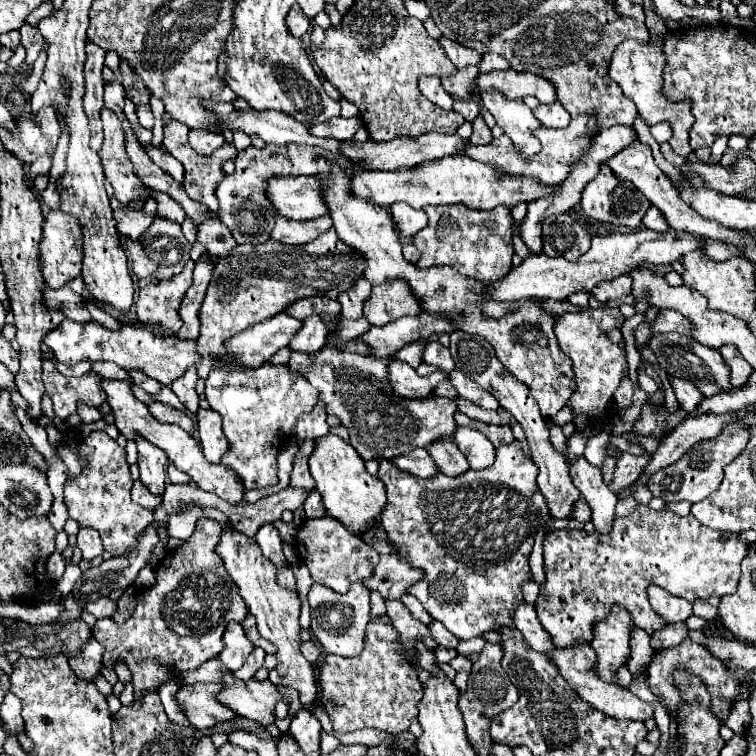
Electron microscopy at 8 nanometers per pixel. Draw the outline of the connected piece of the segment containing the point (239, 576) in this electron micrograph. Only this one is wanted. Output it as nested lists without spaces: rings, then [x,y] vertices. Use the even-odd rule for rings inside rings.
[[[223,533],[217,553],[225,563],[231,579],[237,583],[243,601],[247,603],[251,615],[257,619],[257,629],[263,639],[277,647],[277,667],[269,673],[269,681],[293,687],[299,693],[299,701],[303,709],[311,709],[315,695],[317,695],[317,671],[315,665],[309,663],[301,653],[301,623],[299,623],[299,609],[301,601],[295,591],[281,589],[275,581],[277,567],[265,559],[255,543],[255,539],[245,537],[241,533]]]

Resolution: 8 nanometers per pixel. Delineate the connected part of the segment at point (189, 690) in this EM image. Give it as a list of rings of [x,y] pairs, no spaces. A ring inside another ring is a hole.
[[[195,683],[193,687],[183,685],[177,693],[177,703],[193,727],[209,729],[215,723],[235,721],[239,717],[231,707],[219,703],[217,695],[221,691],[221,683]]]

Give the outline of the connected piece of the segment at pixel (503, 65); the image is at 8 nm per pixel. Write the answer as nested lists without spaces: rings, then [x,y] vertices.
[[[489,53],[481,59],[479,63],[479,71],[481,73],[487,73],[487,71],[493,71],[493,69],[509,69],[509,63],[501,57],[501,55],[495,55],[495,53]]]

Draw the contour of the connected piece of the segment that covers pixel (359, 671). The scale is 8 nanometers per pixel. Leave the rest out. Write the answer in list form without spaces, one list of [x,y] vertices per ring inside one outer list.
[[[387,615],[377,617],[367,625],[365,649],[359,657],[347,659],[341,655],[325,655],[325,661],[319,667],[319,685],[321,705],[333,721],[333,729],[339,733],[349,733],[361,727],[375,727],[391,735],[403,733],[417,717],[415,701],[423,695],[419,691],[415,669],[403,655],[399,633]]]

